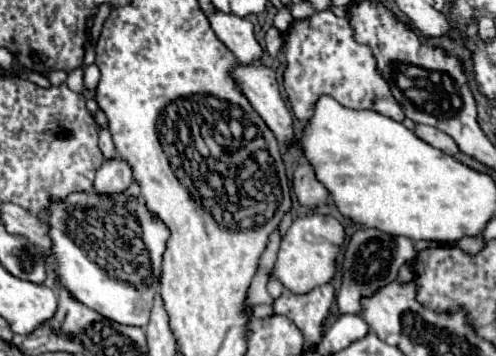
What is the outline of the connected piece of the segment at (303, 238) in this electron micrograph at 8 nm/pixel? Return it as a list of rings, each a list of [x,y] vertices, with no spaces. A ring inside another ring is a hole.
[[[327,215],[297,217],[281,239],[277,261],[269,275],[275,277],[291,293],[309,293],[333,279],[335,259],[339,255],[339,247],[343,241],[345,231],[337,219]]]

